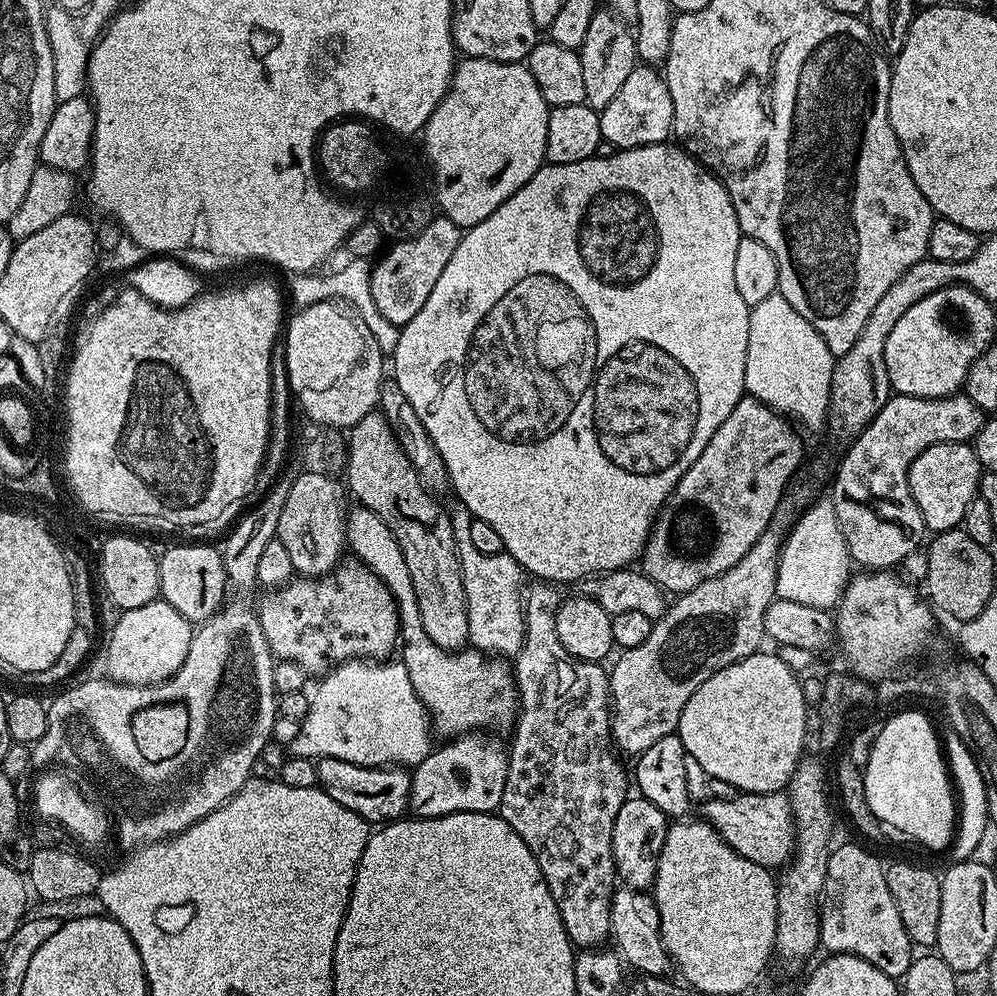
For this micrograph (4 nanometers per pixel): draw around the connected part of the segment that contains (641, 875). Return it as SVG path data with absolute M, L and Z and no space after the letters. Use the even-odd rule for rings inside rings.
M639 794L625 800L622 810L618 810L618 818L614 818L612 835L612 857L616 863L616 875L623 887L651 889L652 883L656 881L658 858L669 827L669 817L662 810L658 810L654 802L645 800Z

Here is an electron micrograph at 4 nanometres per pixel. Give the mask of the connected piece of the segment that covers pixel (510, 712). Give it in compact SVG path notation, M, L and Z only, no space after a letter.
M410 586L403 587L397 587L394 592L400 609L399 639L402 641L402 652L404 648L402 663L406 666L406 674L410 674L410 686L414 686L414 694L418 694L429 714L431 731L437 737L444 736L440 738L459 738L465 732L473 730L500 730L496 728L504 728L507 724L509 727L518 715L518 693L513 665L507 659L493 658L471 646L455 652L447 652L434 646L420 624L420 611L414 590Z

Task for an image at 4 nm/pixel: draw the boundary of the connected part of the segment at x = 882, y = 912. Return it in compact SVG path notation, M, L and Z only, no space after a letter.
M840 844L829 851L826 866L826 882L822 899L818 904L820 913L820 948L828 954L838 956L857 956L870 966L878 966L882 974L893 978L903 978L910 970L914 959L914 945L902 926L902 917L898 915L898 906L894 906L894 894L886 886L885 865L872 852L867 852L860 844Z

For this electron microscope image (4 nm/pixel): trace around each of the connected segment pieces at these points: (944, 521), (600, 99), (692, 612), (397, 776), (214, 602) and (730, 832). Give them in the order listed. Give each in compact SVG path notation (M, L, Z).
M968 442L935 444L914 458L908 468L908 485L929 533L945 532L963 525L966 506L970 506L970 502L979 493L981 475L975 447Z
M597 10L586 29L586 42L578 51L582 62L582 79L586 85L586 102L591 108L602 110L610 106L614 94L618 94L630 70L634 70L638 63L633 29L629 25L627 28L614 13Z
M777 508L762 538L754 542L742 562L718 574L718 578L694 586L694 590L679 593L669 603L668 611L653 623L650 638L642 646L623 649L620 657L615 657L612 672L610 668L610 708L614 713L610 736L621 753L639 757L658 738L673 735L679 729L686 702L706 678L761 651L760 643L766 640L766 610L777 599L780 551L794 523L794 516L786 508Z
M320 758L315 761L316 782L322 791L330 794L334 802L354 810L369 822L391 822L399 820L408 812L408 795L412 773L407 768L389 766L387 768L367 768L354 762L342 762L342 758Z
M176 544L164 553L161 551L158 559L160 596L189 622L209 620L225 603L224 591L229 591L230 585L219 547L211 548L208 544Z
M787 791L782 792L746 792L732 794L729 800L708 800L704 804L703 819L726 841L742 858L758 862L758 866L769 870L780 870L791 860L796 851L796 819L792 816L792 807Z

